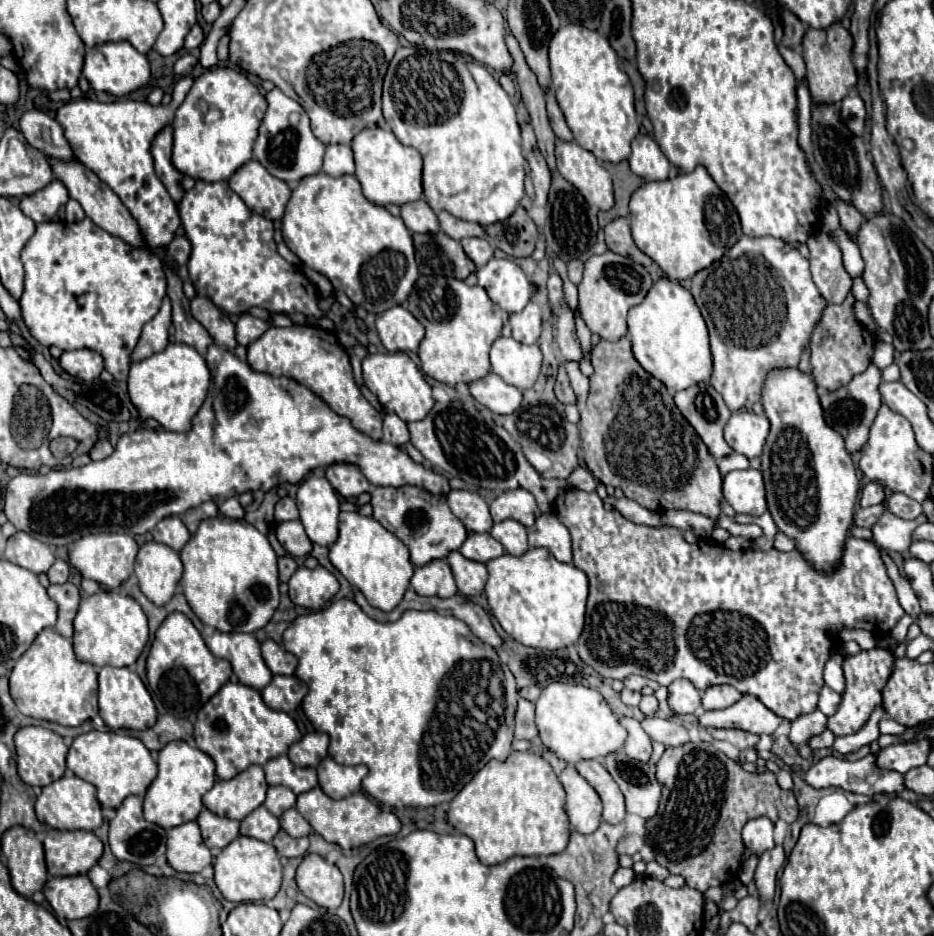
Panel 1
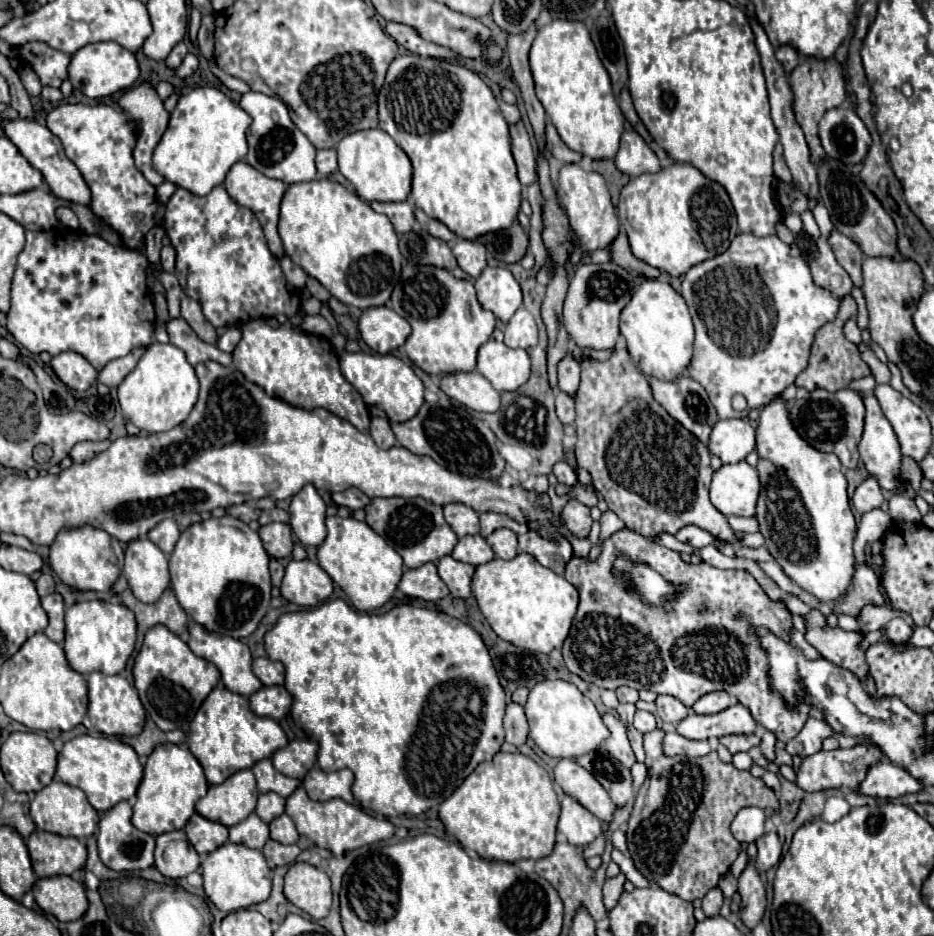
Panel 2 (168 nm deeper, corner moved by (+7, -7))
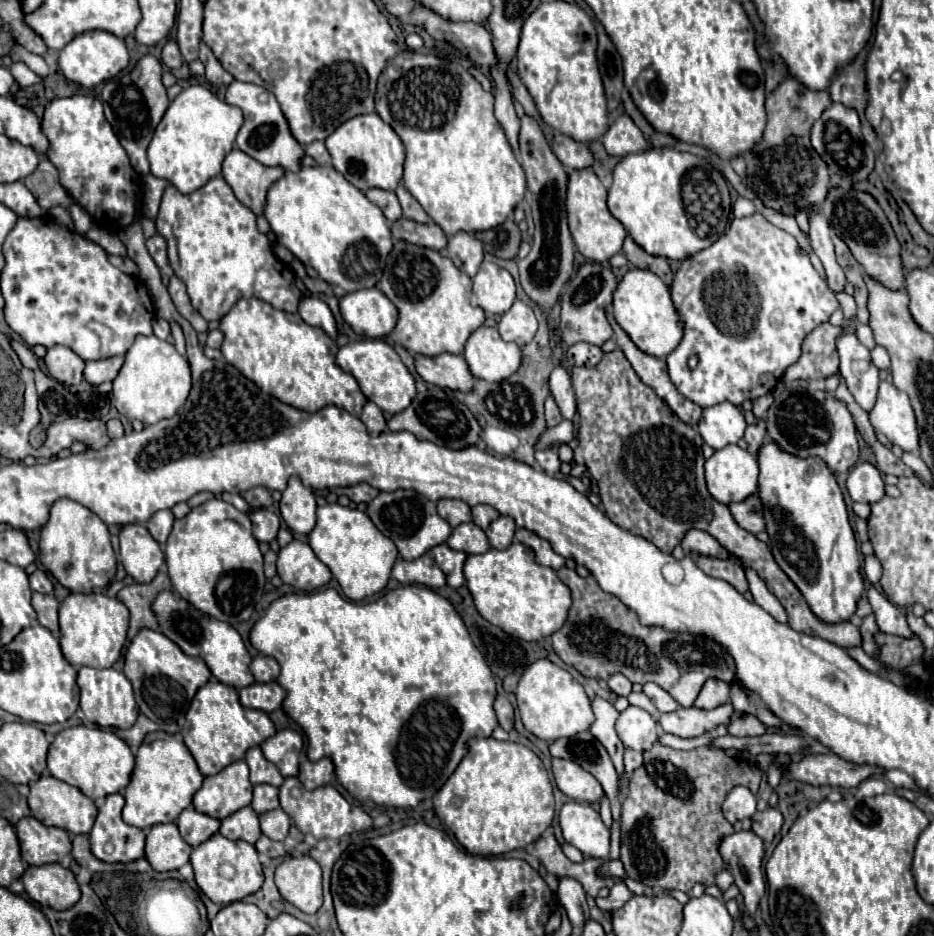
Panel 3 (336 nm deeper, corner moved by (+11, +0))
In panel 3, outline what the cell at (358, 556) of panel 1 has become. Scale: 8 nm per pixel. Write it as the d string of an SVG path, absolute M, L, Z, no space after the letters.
M334 503L318 507L316 515L318 523L308 535L308 545L312 547L316 557L324 565L328 565L328 569L340 583L344 595L352 601L362 601L382 591L390 579L390 571L398 557L396 545L376 529L376 525L366 513L358 509Z

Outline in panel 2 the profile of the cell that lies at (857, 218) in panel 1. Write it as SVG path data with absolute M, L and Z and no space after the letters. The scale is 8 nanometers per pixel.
M832 230L828 242L834 250L834 256L836 256L838 264L850 274L854 286L862 288L862 260L864 260L864 254L862 254L860 246L854 244L848 236L840 234L838 230Z

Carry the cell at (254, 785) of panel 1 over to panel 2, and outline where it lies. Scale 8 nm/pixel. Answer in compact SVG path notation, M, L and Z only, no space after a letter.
M240 770L224 784L210 786L208 794L196 802L196 812L230 828L254 812L256 800L258 788L252 770Z

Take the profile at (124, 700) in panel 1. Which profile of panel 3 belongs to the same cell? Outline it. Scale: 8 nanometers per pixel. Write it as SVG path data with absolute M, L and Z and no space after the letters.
M82 667L78 671L78 687L80 687L80 709L84 711L88 721L96 723L98 727L116 727L116 729L128 729L136 723L138 705L134 701L132 683L126 679L122 671Z

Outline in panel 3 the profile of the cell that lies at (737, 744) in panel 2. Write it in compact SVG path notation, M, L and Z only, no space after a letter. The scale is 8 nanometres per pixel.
M754 715L738 717L728 725L728 733L734 737L754 737L754 735L762 735L764 731L766 727Z

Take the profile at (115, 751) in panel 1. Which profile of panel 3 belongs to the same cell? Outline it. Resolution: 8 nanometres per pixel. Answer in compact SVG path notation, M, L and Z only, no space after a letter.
M70 727L56 735L48 749L48 771L52 777L78 787L90 799L104 799L128 787L134 769L130 747L111 729L100 727Z

